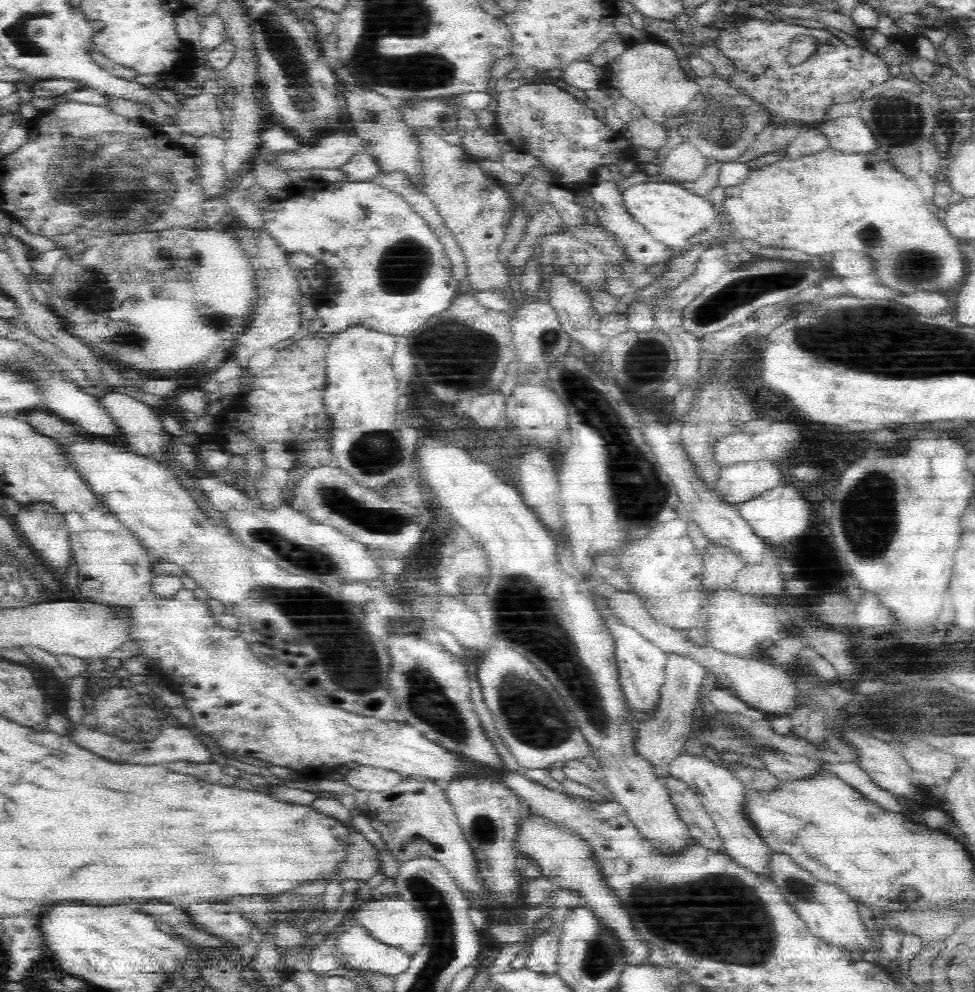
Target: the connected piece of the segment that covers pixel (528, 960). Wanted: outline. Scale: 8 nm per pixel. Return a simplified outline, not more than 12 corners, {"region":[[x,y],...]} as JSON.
{"region":[[558,933],[536,938],[518,963],[532,972],[557,976]]}

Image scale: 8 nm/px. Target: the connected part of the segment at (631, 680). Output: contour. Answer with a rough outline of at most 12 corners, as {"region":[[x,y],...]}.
{"region":[[604,618],[616,639],[620,683],[639,716],[654,714],[668,654]]}

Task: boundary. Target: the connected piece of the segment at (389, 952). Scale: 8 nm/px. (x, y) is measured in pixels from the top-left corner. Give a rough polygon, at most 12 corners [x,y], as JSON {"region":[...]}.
{"region":[[350,917],[335,946],[360,969],[395,975],[408,953],[374,938]]}

